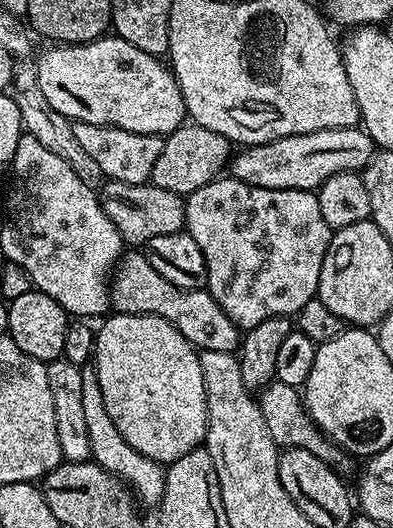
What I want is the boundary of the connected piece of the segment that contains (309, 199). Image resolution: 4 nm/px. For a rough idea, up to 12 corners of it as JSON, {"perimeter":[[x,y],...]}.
{"perimeter":[[240,181],[231,233],[194,233],[246,331],[316,297],[332,232],[312,190]]}

